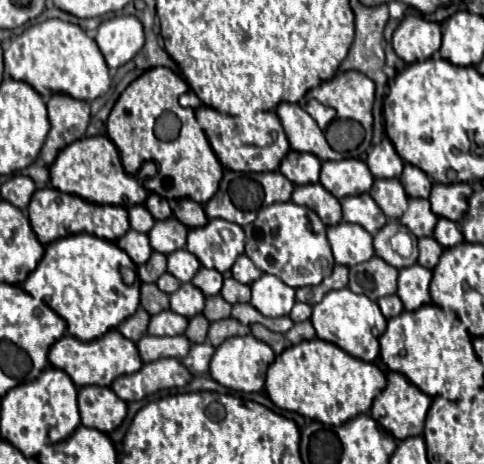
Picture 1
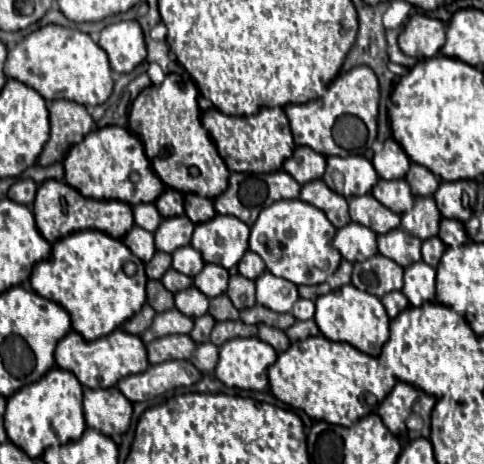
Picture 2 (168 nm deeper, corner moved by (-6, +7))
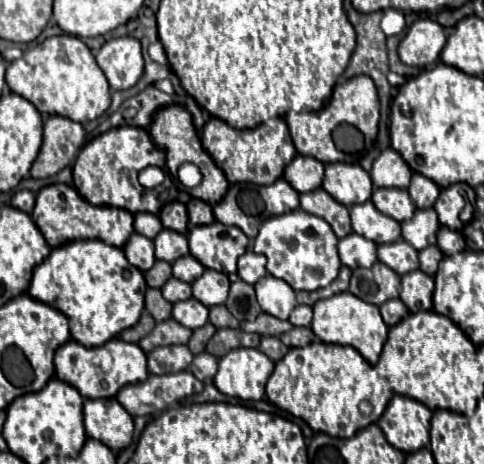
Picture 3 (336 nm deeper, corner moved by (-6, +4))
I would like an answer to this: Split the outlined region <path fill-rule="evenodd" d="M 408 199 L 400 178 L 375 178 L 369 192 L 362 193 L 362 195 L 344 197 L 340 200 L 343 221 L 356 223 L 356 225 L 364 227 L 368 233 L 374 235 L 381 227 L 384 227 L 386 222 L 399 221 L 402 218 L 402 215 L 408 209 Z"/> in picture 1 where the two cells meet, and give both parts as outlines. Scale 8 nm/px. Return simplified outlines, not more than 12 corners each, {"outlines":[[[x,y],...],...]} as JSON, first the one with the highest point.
{"outlines":[[[375,178],[369,194],[388,221],[409,198],[400,178]],[[369,192],[340,200],[343,221],[371,235],[388,222]]]}

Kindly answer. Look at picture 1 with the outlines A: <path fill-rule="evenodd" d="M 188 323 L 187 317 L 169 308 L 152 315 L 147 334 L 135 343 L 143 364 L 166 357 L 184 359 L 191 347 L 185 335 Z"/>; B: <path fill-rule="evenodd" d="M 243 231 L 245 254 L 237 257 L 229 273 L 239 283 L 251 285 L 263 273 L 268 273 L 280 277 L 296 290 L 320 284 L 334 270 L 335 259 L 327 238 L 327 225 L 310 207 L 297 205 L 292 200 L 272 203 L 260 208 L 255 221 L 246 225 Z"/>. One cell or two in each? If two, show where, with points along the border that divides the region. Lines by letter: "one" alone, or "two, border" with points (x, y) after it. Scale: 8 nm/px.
A: two, border (147, 334), (166, 335), (184, 334)
B: two, border (245, 253), (253, 264), (262, 274)

